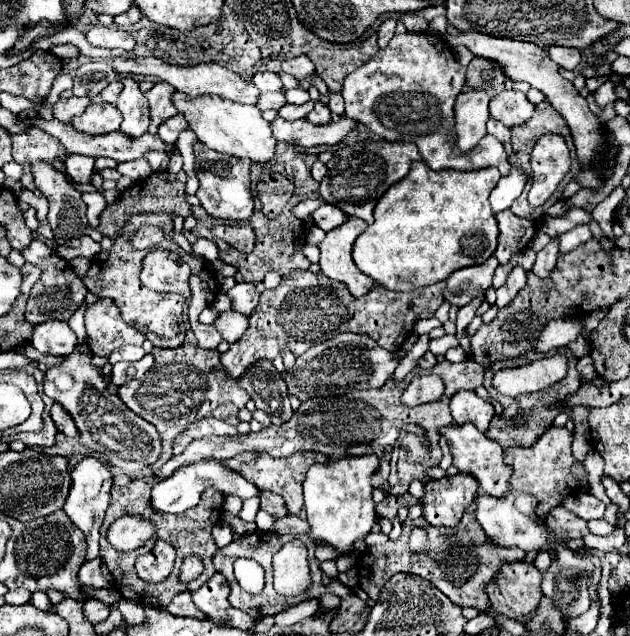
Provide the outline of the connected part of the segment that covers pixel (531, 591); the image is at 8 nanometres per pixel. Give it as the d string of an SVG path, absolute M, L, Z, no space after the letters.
M527 562L505 564L487 586L487 594L499 614L515 620L525 618L543 598L541 572Z

